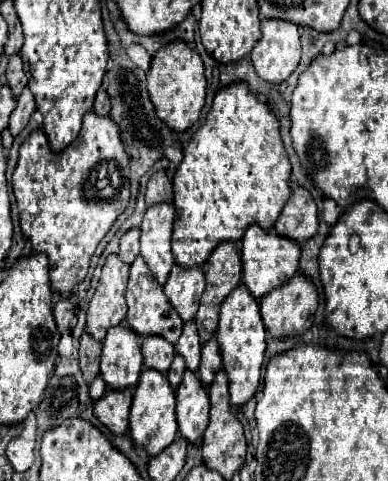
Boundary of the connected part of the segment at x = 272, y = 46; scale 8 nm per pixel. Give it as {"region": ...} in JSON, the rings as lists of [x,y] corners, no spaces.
{"region":[[[281,19],[261,21],[263,37],[251,51],[251,63],[257,75],[269,83],[285,81],[301,59],[299,27]]]}

